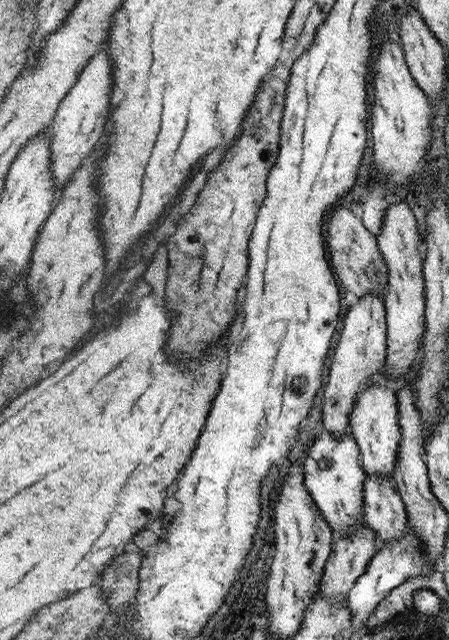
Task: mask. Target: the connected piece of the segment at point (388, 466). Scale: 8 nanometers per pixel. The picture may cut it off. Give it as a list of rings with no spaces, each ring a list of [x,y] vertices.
[[[375,383],[358,393],[351,412],[350,431],[361,449],[361,465],[365,473],[394,479],[403,432],[399,422],[397,394],[393,388]]]

